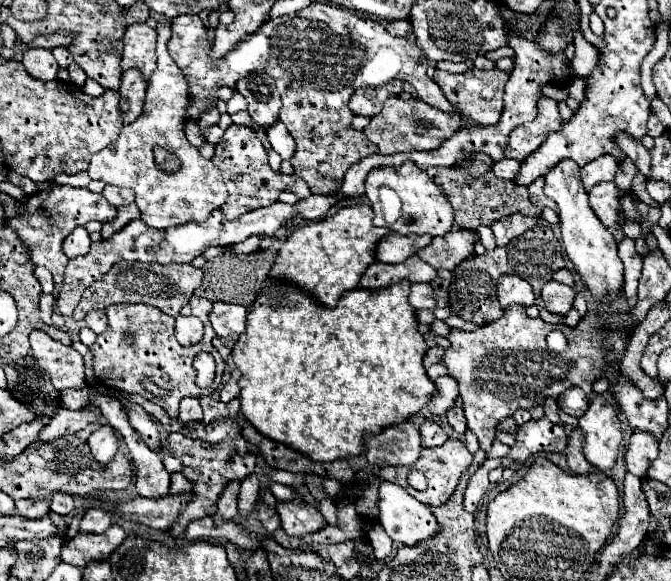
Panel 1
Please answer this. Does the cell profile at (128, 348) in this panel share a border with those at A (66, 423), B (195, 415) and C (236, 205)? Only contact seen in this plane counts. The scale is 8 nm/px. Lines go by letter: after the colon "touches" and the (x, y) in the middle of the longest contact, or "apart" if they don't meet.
A: apart
B: touches (181, 400)
C: apart

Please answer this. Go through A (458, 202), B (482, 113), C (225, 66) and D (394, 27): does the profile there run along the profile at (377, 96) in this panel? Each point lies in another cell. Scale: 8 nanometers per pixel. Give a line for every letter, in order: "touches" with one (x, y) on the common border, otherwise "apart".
A: apart
B: apart
C: touches (370, 86)
D: apart

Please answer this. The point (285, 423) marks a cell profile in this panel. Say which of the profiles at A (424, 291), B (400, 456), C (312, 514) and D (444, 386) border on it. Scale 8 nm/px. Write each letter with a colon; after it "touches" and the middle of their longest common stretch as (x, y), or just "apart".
A: touches (407, 297)
B: touches (381, 431)
C: apart
D: touches (433, 394)

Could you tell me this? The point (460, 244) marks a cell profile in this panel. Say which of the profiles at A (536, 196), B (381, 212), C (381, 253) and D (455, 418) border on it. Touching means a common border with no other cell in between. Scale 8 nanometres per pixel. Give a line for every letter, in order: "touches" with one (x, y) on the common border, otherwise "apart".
A: apart
B: touches (441, 236)
C: touches (425, 246)
D: apart

